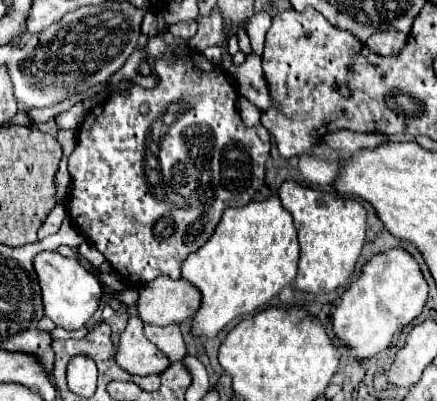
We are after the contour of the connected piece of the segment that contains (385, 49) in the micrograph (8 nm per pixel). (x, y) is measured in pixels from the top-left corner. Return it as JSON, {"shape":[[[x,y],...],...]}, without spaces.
{"shape":[[[388,29],[388,31],[376,31],[368,37],[366,45],[380,53],[380,55],[392,55],[396,51],[400,51],[400,47],[404,45],[402,41],[402,31],[396,31],[396,29]]]}

